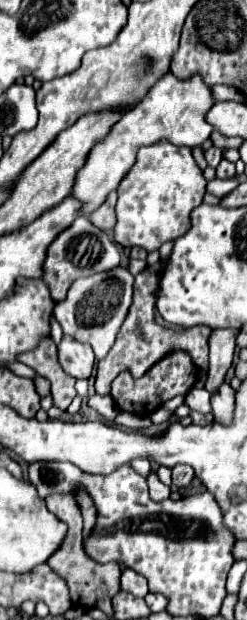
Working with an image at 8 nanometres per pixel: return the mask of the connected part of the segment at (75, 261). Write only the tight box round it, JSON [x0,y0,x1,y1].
[44,216,120,302]

